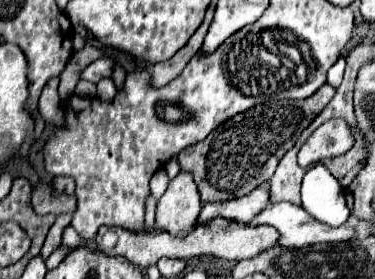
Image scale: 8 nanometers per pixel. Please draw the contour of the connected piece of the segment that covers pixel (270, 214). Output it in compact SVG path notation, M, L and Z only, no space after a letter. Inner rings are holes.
M279 202L273 206L269 204L265 212L259 212L247 224L273 226L279 232L277 246L287 246L287 248L303 248L303 246L313 246L319 242L343 242L355 236L353 228L349 226L329 228L291 202Z

